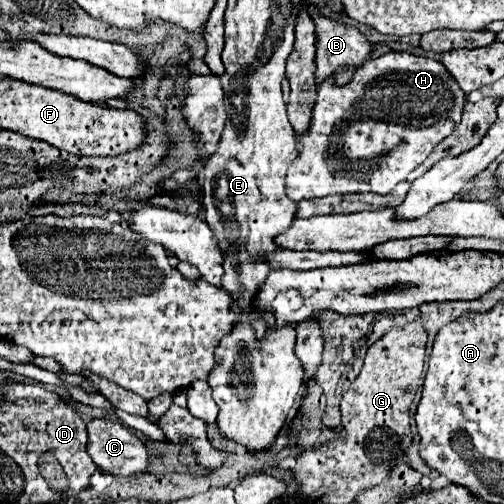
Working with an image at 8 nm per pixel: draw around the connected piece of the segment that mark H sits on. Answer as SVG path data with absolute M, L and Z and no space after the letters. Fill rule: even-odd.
M388 52L368 60L354 72L352 82L346 86L332 86L332 82L326 80L316 96L312 122L298 138L298 156L286 174L288 198L300 202L328 194L388 194L454 130L460 122L464 102L466 96L460 86L438 60L408 52Z

